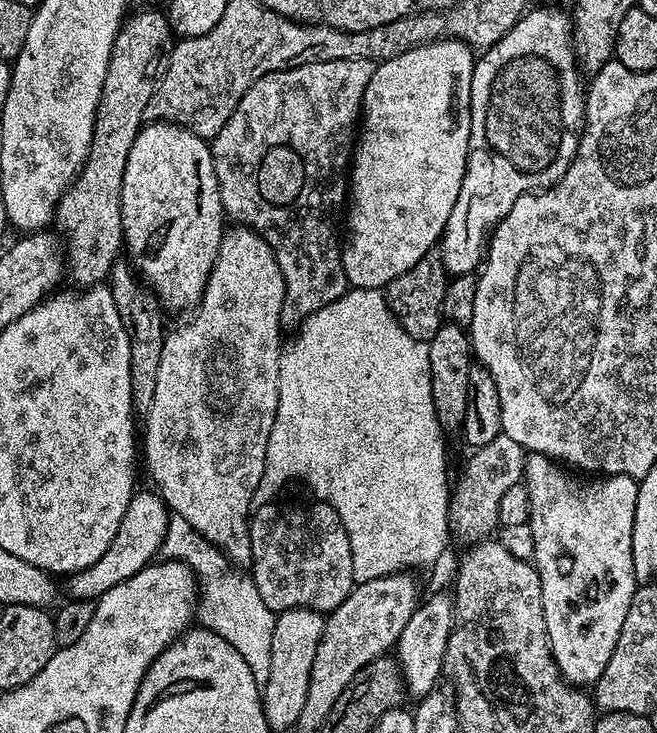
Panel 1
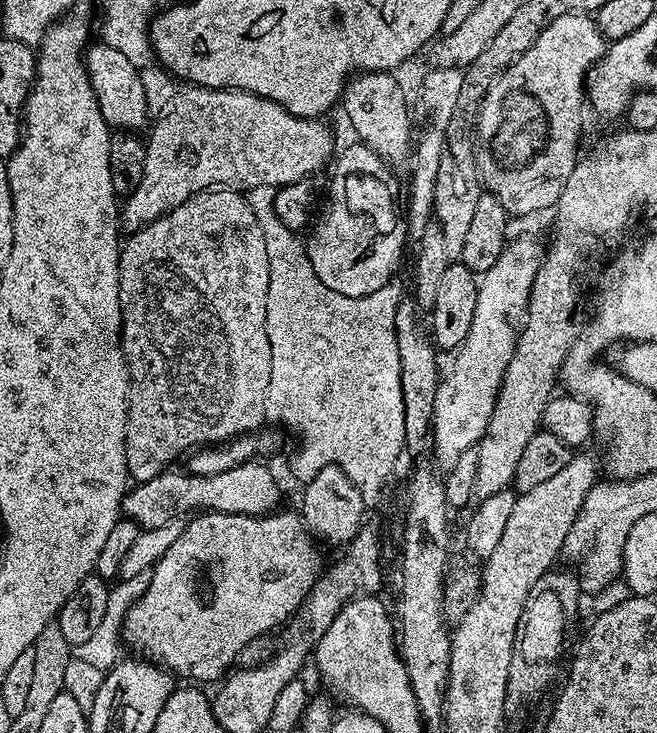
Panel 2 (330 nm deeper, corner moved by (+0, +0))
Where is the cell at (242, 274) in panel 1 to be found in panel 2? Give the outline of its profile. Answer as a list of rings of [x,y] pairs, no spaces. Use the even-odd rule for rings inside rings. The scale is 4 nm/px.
[[[209,190],[192,196],[177,208],[123,241],[118,262],[118,298],[120,299],[120,348],[128,363],[128,421],[126,422],[126,466],[136,484],[169,471],[180,455],[209,445],[254,433],[265,423],[264,403],[270,386],[270,338],[266,338],[266,290],[270,286],[270,266],[266,266],[266,238],[254,218],[254,210],[239,191]]]

